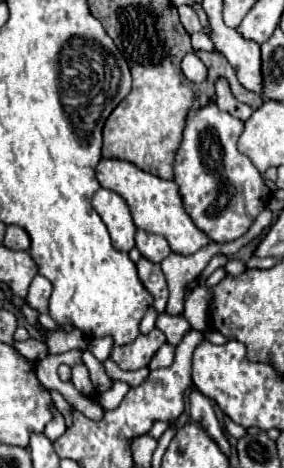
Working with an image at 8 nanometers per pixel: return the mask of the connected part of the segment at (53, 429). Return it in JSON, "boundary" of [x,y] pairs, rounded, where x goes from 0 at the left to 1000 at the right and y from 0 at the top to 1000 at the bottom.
{"boundary":[[[183,874],[183,882],[190,882],[190,895],[162,908],[162,921],[155,921],[155,929],[162,934],[176,934],[176,942],[190,947],[225,921],[232,921],[232,908],[225,908],[225,891],[211,887],[211,878],[204,874]]]}

